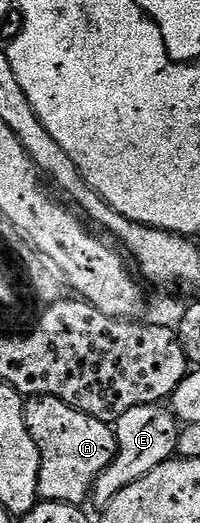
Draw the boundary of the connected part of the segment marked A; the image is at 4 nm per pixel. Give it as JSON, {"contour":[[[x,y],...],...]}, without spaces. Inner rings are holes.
{"contour":[[[54,396],[27,399],[24,404],[24,419],[40,453],[40,498],[46,502],[61,502],[71,506],[87,503],[92,485],[116,458],[115,429],[102,420],[94,420],[94,416],[86,416],[86,412],[70,408],[70,404]]]}

